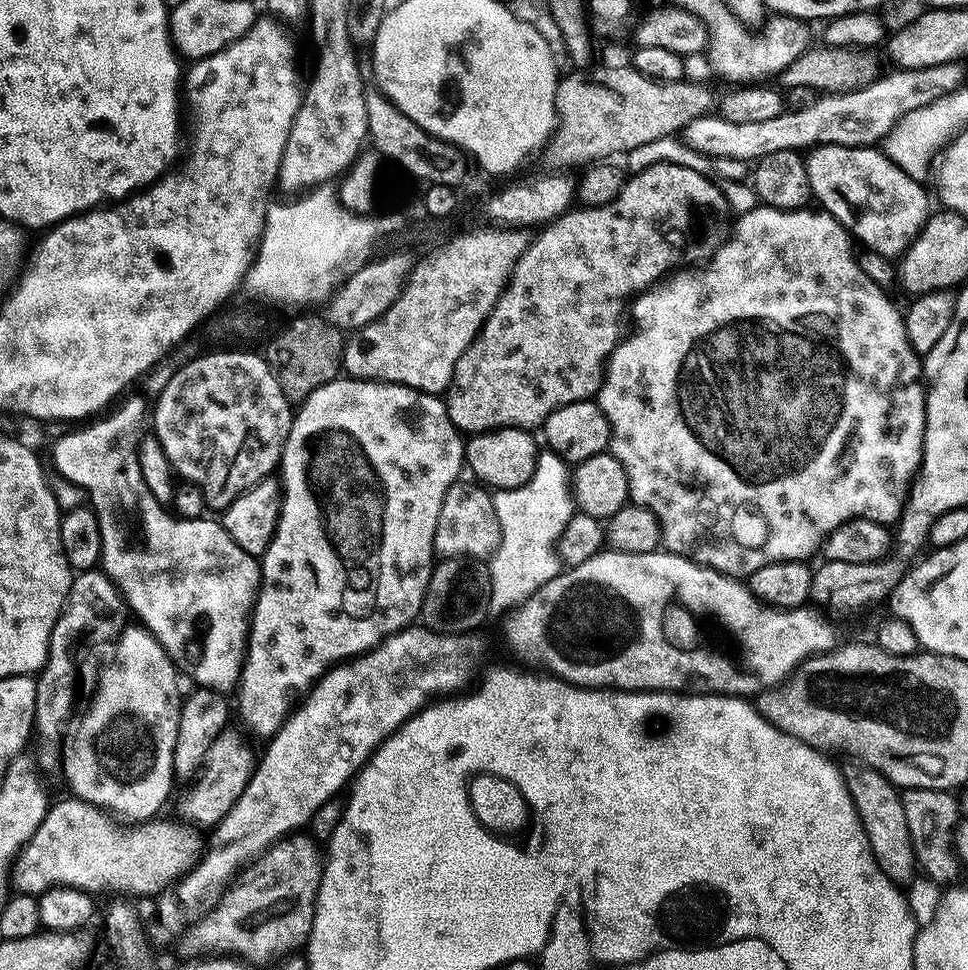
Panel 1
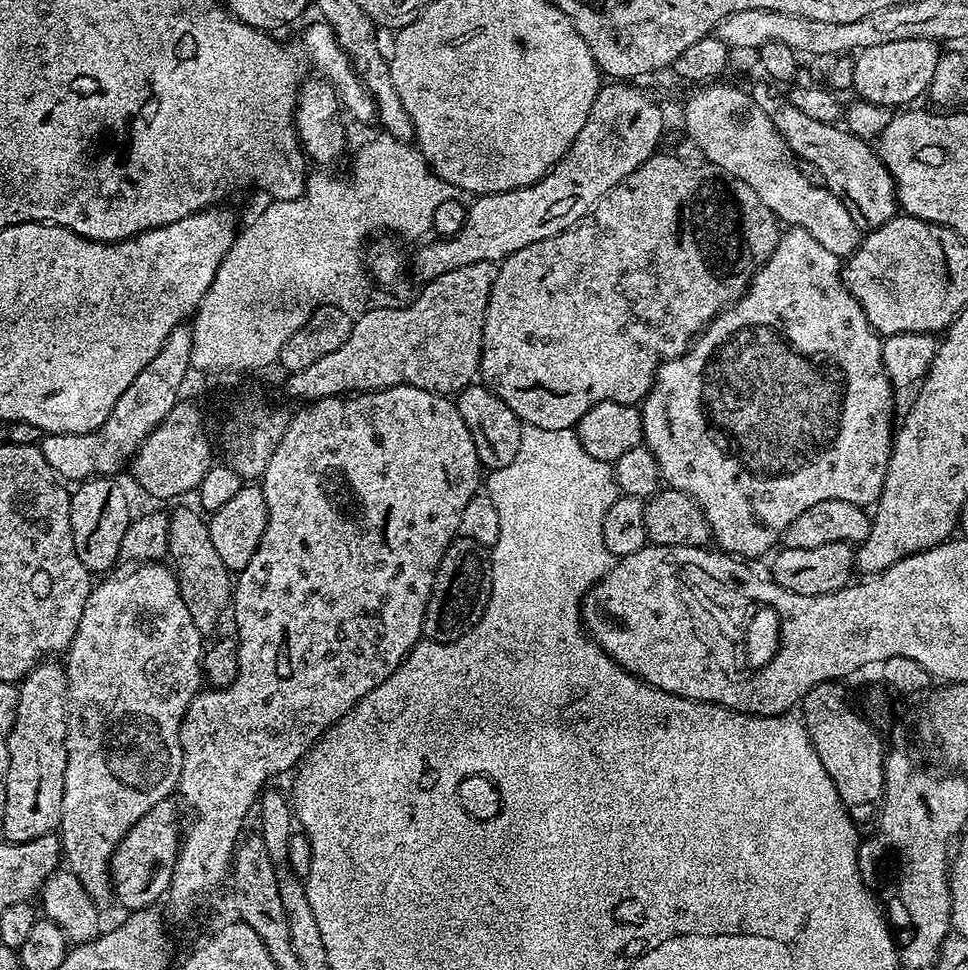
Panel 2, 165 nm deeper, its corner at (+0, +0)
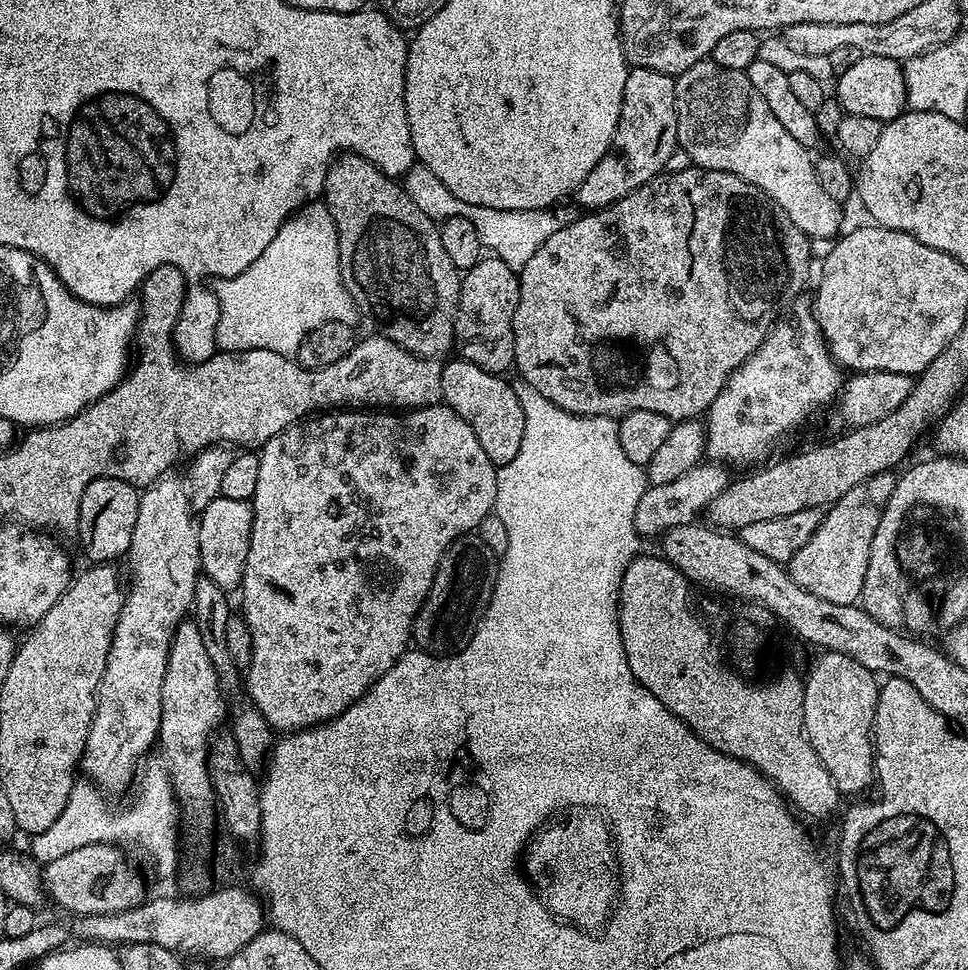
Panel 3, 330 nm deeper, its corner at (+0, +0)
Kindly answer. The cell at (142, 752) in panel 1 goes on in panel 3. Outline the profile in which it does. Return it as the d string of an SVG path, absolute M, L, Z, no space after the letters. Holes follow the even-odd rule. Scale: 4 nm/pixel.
M169 474L154 484L149 484L139 493L140 505L138 506L137 522L134 523L132 544L128 548L126 561L132 567L132 581L127 581L126 595L124 605L118 614L118 622L112 631L112 641L110 642L110 652L106 658L106 666L104 673L100 679L100 688L96 691L96 709L94 710L94 718L90 726L90 734L86 738L86 746L82 757L82 772L84 772L89 781L95 784L97 788L105 793L120 792L123 788L128 788L132 784L132 779L136 776L136 767L140 764L140 756L144 756L148 751L153 751L154 745L158 740L160 731L160 715L162 714L162 678L166 678L166 662L170 654L170 642L174 630L186 619L192 607L192 599L194 598L194 590L196 589L196 581L198 573L201 571L200 551L198 550L198 538L196 537L196 524L194 523L194 513L190 505L188 505L188 490L184 487L179 479L175 480L175 475Z

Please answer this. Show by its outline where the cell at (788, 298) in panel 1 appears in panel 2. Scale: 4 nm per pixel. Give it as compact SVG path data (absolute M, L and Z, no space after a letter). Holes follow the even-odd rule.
M789 227L776 243L774 254L770 254L768 261L757 268L756 277L748 285L747 292L735 304L718 313L692 341L687 352L660 365L656 380L640 408L644 431L642 444L654 454L661 481L700 505L711 539L714 544L716 540L715 547L719 551L737 558L767 557L781 543L790 522L794 522L802 510L810 510L810 506L818 506L818 502L827 500L854 502L861 506L872 506L879 501L894 443L892 407L896 400L892 395L892 383L882 366L882 337L872 329L862 306L845 284L841 257L830 254L830 250L826 250L826 246L818 243L811 234L806 234L806 230Z

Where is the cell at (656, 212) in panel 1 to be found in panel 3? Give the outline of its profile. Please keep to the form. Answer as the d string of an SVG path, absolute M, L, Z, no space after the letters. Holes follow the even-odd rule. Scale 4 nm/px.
M695 166L687 167L680 168L677 172L669 171L667 174L661 174L654 177L653 180L647 180L645 184L638 186L630 194L626 194L618 202L611 204L610 207L593 211L591 214L584 214L581 220L576 220L573 224L572 221L565 223L563 228L559 228L557 232L550 234L550 238L546 238L546 242L542 242L538 246L538 250L534 250L534 258L530 258L530 262L526 262L526 266L519 269L520 293L518 294L518 306L514 310L514 354L516 355L514 368L515 371L520 371L519 379L523 383L536 388L538 394L550 398L550 402L554 402L554 406L558 406L567 412L573 412L575 416L619 418L634 410L654 410L673 422L703 417L714 402L714 398L718 398L718 394L726 386L732 372L738 370L742 366L742 362L746 362L746 358L750 358L754 354L754 350L758 350L758 346L762 346L762 342L777 323L778 317L776 315L779 314L780 308L786 307L807 286L808 271L811 270L812 263L814 263L812 240L802 230L798 230L798 226L794 226L794 222L790 222L790 218L786 218L783 210L766 193L758 191L753 184L747 184L742 178L738 178L729 172L719 172L718 170Z

